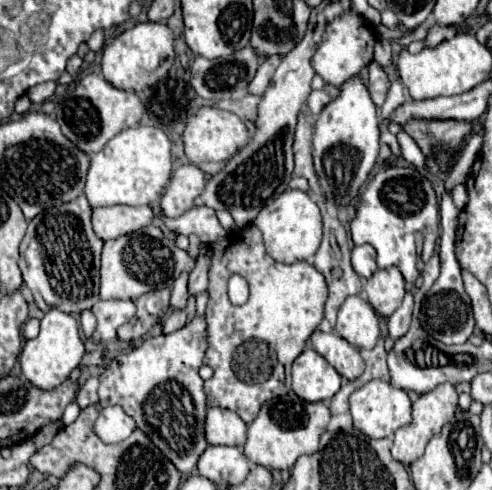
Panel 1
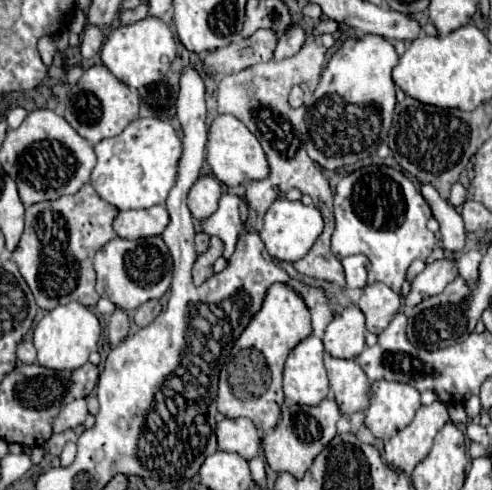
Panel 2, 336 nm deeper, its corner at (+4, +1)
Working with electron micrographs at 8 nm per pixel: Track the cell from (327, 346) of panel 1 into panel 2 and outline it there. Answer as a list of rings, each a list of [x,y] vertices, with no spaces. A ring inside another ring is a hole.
[[[324,355],[324,367],[328,371],[330,389],[340,405],[342,413],[356,413],[368,407],[368,377],[354,359],[338,359]]]

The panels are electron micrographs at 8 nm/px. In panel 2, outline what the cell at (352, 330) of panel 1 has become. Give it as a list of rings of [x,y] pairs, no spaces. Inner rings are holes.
[[[346,307],[326,327],[322,337],[324,349],[340,359],[354,359],[366,347],[364,313],[358,307]]]

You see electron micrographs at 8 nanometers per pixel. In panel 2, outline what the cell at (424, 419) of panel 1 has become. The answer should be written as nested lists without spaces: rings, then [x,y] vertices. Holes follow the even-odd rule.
[[[442,401],[420,407],[414,421],[406,429],[398,431],[398,437],[384,443],[384,459],[396,469],[412,473],[414,467],[428,455],[434,435],[448,419],[448,409]]]

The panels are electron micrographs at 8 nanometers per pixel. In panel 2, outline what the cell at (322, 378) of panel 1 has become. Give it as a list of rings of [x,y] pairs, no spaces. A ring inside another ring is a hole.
[[[302,339],[284,365],[284,395],[298,405],[318,405],[328,395],[328,377],[322,365],[322,339]]]

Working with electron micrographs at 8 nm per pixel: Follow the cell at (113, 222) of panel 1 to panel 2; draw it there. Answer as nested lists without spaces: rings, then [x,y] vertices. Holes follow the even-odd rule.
[[[154,205],[142,211],[120,211],[114,219],[114,231],[124,239],[162,235],[168,219],[168,211],[162,205]]]

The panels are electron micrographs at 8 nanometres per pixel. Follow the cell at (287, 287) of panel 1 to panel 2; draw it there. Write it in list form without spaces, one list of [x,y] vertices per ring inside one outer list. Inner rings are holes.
[[[274,283],[260,311],[250,319],[238,341],[234,343],[222,371],[216,405],[224,417],[248,417],[260,431],[272,429],[280,419],[280,407],[284,403],[282,393],[282,369],[288,353],[312,333],[310,309],[304,299],[288,285]]]

